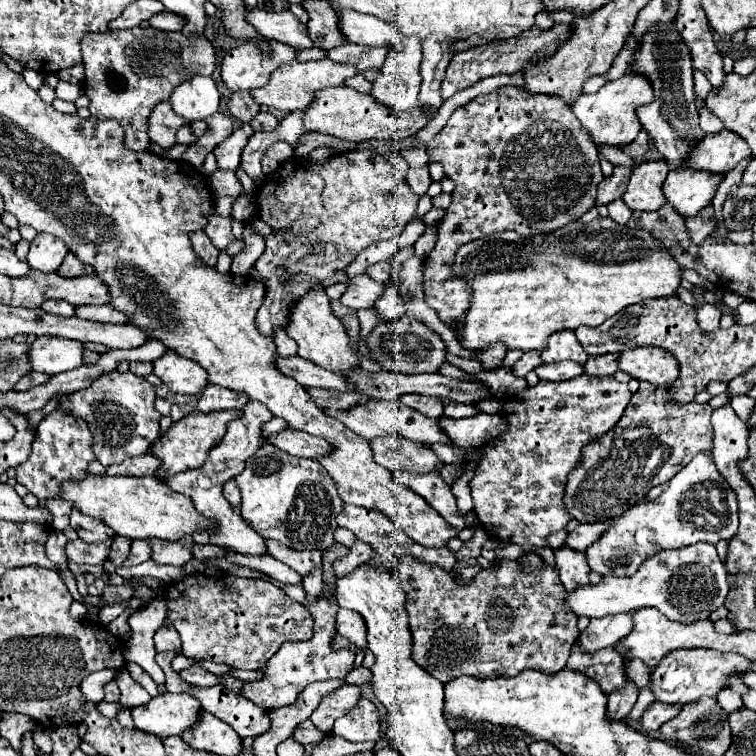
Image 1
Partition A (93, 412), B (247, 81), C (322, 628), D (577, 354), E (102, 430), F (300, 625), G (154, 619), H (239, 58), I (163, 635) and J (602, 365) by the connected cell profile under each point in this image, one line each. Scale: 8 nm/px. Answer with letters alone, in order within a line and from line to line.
A E
B H
C
D
F
G
I
J

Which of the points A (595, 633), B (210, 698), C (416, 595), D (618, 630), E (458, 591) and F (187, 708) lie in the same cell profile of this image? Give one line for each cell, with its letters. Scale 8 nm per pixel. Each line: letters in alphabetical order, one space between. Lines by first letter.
A D
B
C E
F

